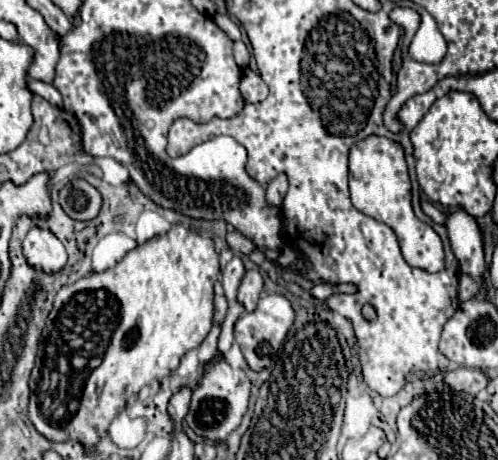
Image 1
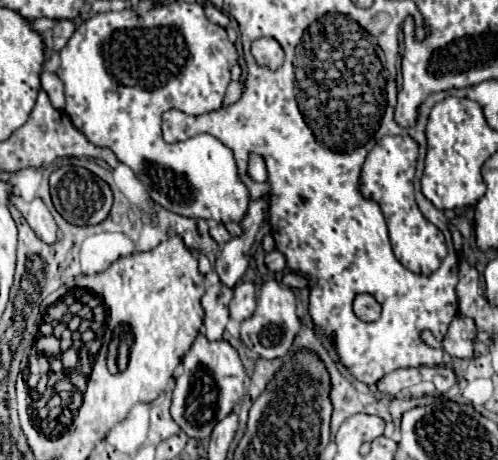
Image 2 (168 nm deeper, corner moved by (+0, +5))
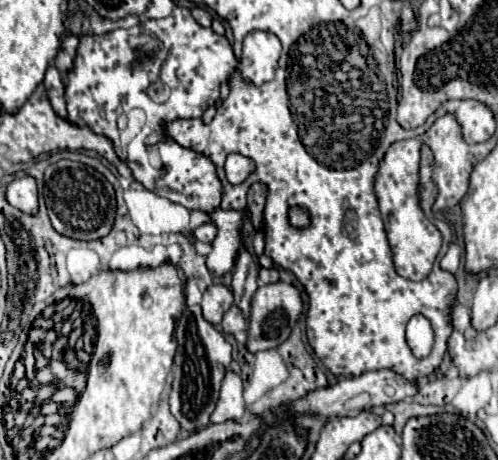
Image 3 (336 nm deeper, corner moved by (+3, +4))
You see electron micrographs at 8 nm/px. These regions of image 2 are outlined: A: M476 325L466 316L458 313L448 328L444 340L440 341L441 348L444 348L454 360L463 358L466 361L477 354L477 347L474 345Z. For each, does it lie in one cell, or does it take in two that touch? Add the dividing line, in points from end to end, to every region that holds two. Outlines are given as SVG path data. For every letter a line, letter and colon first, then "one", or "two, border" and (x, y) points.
A: one

